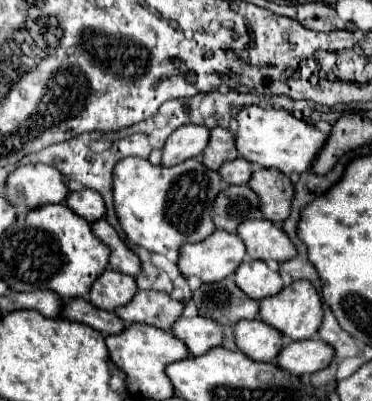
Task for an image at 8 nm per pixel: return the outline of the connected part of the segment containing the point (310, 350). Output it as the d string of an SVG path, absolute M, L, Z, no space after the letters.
M300 340L288 342L280 356L278 366L286 368L294 376L314 374L326 368L334 360L334 348L330 344L322 344L320 340Z

